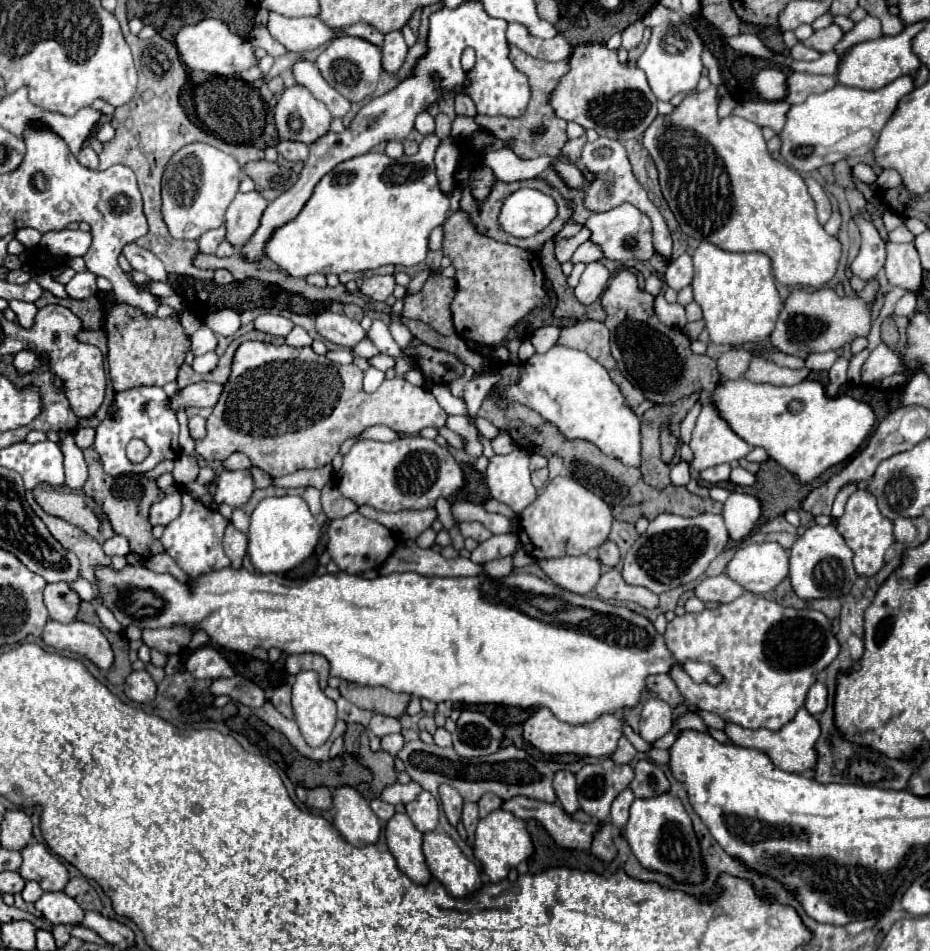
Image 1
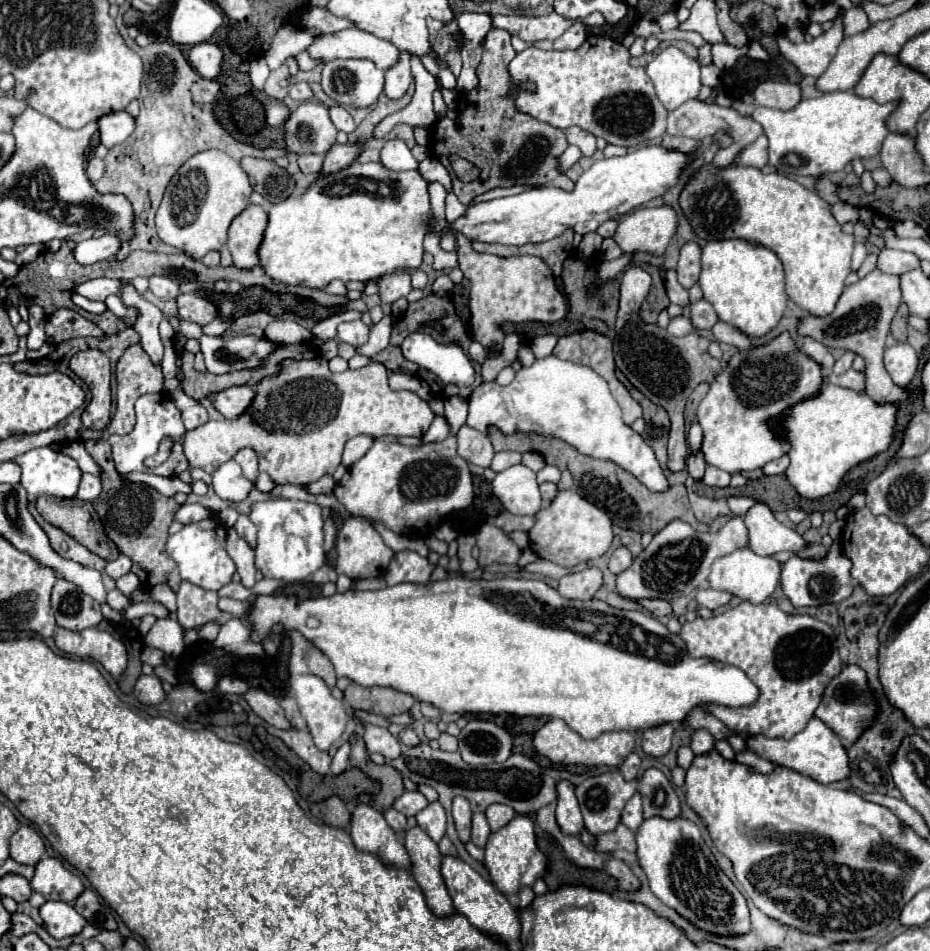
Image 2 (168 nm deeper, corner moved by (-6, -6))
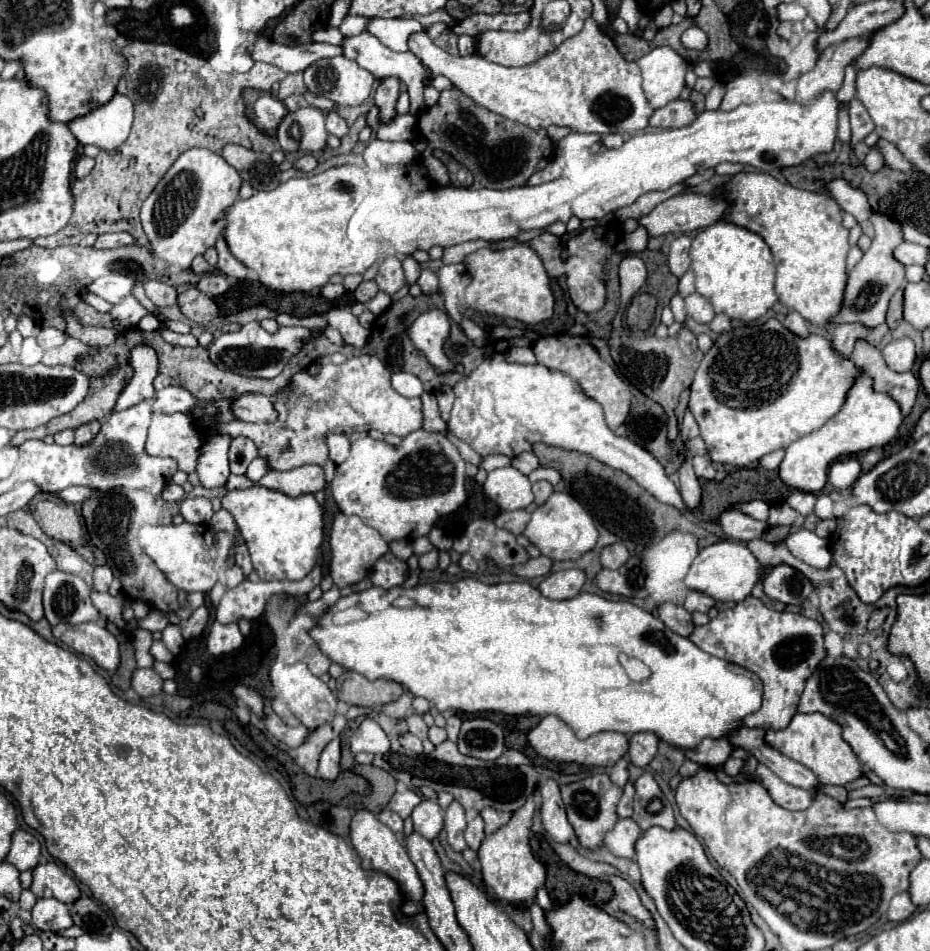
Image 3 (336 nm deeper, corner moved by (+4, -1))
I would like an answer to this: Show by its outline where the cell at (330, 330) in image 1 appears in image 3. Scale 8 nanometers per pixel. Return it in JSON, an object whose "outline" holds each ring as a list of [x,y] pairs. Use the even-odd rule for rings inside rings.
{"outline":[[[334,308],[326,314],[326,320],[332,328],[336,328],[346,344],[354,348],[364,348],[368,344],[368,330],[360,326],[358,318],[348,308]]]}

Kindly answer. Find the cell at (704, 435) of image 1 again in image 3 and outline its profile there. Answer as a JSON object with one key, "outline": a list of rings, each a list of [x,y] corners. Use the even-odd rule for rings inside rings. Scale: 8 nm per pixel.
{"outline":[[[770,318],[766,324],[762,326],[744,326],[744,328],[736,328],[736,330],[730,330],[730,332],[724,332],[716,338],[714,346],[704,354],[698,370],[696,370],[696,376],[694,376],[694,382],[690,386],[692,394],[690,394],[690,406],[688,410],[692,412],[692,416],[696,418],[698,426],[700,426],[700,436],[702,440],[706,442],[706,448],[708,448],[708,458],[716,464],[732,464],[732,466],[748,466],[752,462],[758,462],[764,454],[770,454],[774,450],[780,450],[780,448],[786,448],[788,444],[792,444],[794,440],[798,440],[800,436],[806,436],[810,432],[814,432],[816,428],[820,428],[826,420],[830,420],[844,404],[844,396],[848,392],[848,388],[852,386],[854,378],[858,376],[856,372],[856,366],[852,364],[850,358],[840,358],[830,342],[824,338],[824,336],[816,336],[816,334],[810,334],[808,338],[798,338],[796,334],[792,334],[788,328],[784,328],[776,318]]]}

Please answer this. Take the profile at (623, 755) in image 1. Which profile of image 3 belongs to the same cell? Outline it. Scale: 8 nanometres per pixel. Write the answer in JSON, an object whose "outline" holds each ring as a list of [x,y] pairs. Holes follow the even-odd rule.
{"outline":[[[620,758],[608,772],[610,772],[612,782],[618,784],[620,788],[624,788],[624,784],[628,782],[628,760],[626,758]]]}

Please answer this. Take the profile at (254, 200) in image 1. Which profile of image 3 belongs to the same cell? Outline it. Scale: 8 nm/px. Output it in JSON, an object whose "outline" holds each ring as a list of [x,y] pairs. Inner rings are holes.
{"outline":[[[222,236],[218,238],[218,242],[216,242],[214,248],[218,250],[218,268],[220,268],[226,276],[244,280],[246,274],[248,274],[248,268],[246,268],[240,260],[236,260],[236,258],[232,256],[232,252],[228,250],[228,244],[226,244],[226,240],[224,240]]]}

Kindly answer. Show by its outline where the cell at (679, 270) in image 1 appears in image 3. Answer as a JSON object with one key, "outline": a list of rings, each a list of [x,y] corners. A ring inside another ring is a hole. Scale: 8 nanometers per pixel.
{"outline":[[[686,234],[674,238],[674,242],[670,244],[668,266],[670,266],[670,272],[672,272],[674,276],[678,276],[678,278],[690,268],[690,256],[688,256],[690,244],[692,244],[692,240],[690,240]]]}

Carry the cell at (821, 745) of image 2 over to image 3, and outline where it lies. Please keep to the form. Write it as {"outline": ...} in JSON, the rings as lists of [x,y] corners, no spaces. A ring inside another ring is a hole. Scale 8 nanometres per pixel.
{"outline":[[[796,714],[790,722],[788,728],[784,730],[768,730],[766,732],[766,744],[780,750],[784,756],[804,764],[806,768],[810,768],[818,780],[822,784],[836,784],[836,786],[844,786],[856,778],[862,776],[862,768],[860,762],[856,758],[856,754],[852,752],[852,748],[842,740],[840,736],[840,726],[826,718],[824,714]]]}

